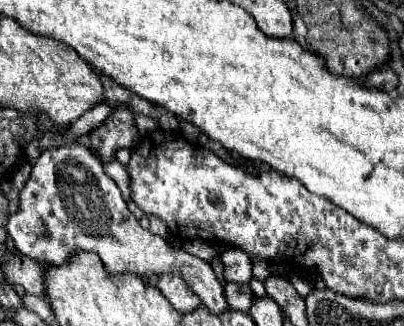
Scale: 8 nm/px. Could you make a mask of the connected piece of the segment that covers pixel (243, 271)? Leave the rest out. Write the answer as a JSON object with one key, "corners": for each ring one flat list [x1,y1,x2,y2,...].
{"corners":[[234,247,222,251,220,255,222,263,224,263,224,277,230,283,250,283,252,279,252,261,244,251,238,251]]}

